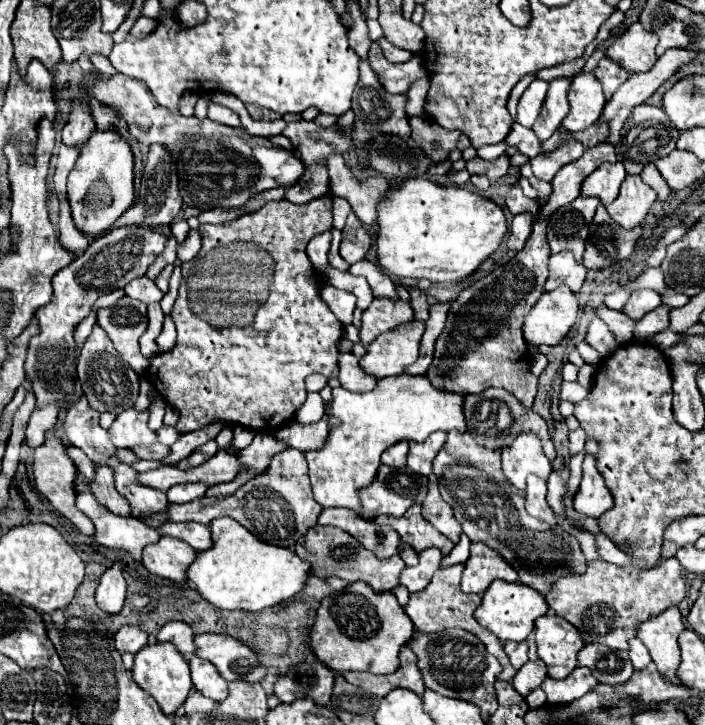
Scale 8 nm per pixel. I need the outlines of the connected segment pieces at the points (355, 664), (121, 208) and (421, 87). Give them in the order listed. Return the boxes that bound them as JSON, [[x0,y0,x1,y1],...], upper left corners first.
[[310,580,414,674],[68,130,134,240],[408,78,428,116]]

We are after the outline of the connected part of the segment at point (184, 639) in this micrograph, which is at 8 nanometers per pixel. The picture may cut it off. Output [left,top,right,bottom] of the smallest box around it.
[158,622,196,654]

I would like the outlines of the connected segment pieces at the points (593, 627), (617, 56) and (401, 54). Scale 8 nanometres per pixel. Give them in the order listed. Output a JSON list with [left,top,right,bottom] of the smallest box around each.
[[546,558,686,650],[608,22,658,72],[378,38,414,62]]

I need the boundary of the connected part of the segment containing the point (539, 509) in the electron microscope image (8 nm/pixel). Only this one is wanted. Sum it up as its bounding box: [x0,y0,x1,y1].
[526,476,558,524]

